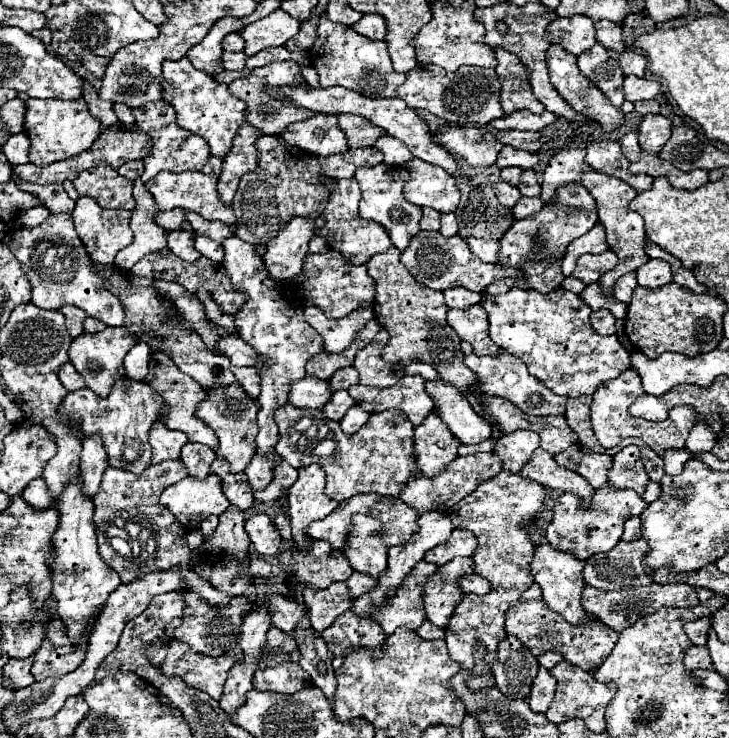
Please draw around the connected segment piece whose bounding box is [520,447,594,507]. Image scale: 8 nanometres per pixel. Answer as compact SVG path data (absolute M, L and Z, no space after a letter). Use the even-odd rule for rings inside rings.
M536 449L530 463L522 467L520 471L522 477L528 477L536 483L540 483L546 489L552 491L560 491L560 493L574 493L582 507L590 505L594 489L590 489L590 485L584 481L584 477L580 477L574 471L568 471L564 467L560 467L550 453L546 453L544 449Z

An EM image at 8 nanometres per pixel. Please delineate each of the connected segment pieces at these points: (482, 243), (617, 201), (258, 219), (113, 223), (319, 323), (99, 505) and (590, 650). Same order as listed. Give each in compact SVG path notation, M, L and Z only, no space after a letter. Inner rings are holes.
M468 237L468 247L470 251L484 263L496 263L498 259L498 241L492 239L476 239L476 237Z
M586 173L586 177L582 177L582 185L592 193L592 197L596 199L596 205L598 205L598 217L600 217L600 223L604 225L604 231L606 231L606 241L608 241L608 247L620 257L620 263L616 265L616 269L604 273L600 279L598 279L598 285L600 285L600 291L602 295L608 299L608 301L614 301L614 283L618 281L618 277L630 273L630 271L636 271L642 261L648 261L650 257L646 255L644 247L646 247L646 237L644 237L644 221L642 217L630 209L630 201L636 197L636 189L632 189L628 183L624 183L622 179L618 177L610 177L610 175L604 175L604 173Z
M260 135L256 141L258 167L240 179L232 209L236 215L234 235L250 245L268 245L278 231L294 217L316 219L328 203L328 189L320 183L320 175L330 175L334 179L352 179L356 169L374 167L382 163L382 153L376 147L348 149L342 155L318 157L302 149L294 149L280 137Z
M80 197L76 201L76 207L72 211L76 233L82 239L90 259L100 265L110 265L120 249L132 243L132 231L130 231L130 217L134 211L128 209L102 209L92 197Z
M316 305L304 307L304 321L308 321L308 325L320 333L324 341L324 353L342 353L348 349L358 329L362 329L370 319L374 319L372 307L360 307L342 319L328 319Z
M162 461L158 465L150 465L142 475L134 475L130 471L108 467L104 471L100 491L94 497L94 525L98 533L98 551L102 559L118 571L122 583L136 581L146 573L178 569L182 573L182 581L186 581L186 589L198 593L206 603L218 607L228 605L232 595L212 589L212 585L198 577L190 567L190 549L186 545L186 533L182 525L176 521L166 507L158 503L160 493L166 485L176 483L188 475L182 461Z
M534 583L522 593L518 603L506 611L506 633L516 635L532 651L534 657L546 651L558 651L564 655L564 661L570 661L570 665L578 665L580 669L588 671L598 667L598 663L610 655L612 647L618 641L618 633L598 619L590 619L582 625L570 625L564 621L558 613L550 611L542 603L542 593Z

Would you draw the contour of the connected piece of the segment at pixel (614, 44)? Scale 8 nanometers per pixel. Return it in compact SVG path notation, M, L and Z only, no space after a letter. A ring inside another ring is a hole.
M598 21L596 25L596 39L598 43L604 45L604 49L612 51L624 51L624 41L622 41L622 25L610 23L610 21Z

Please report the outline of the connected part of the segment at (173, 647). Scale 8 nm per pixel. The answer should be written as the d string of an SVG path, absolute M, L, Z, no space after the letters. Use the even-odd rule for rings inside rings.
M170 641L166 661L160 665L162 673L180 675L188 685L206 691L212 699L220 699L224 681L228 677L230 667L242 659L242 649L234 649L226 655L210 657L202 653L194 653L182 641Z

